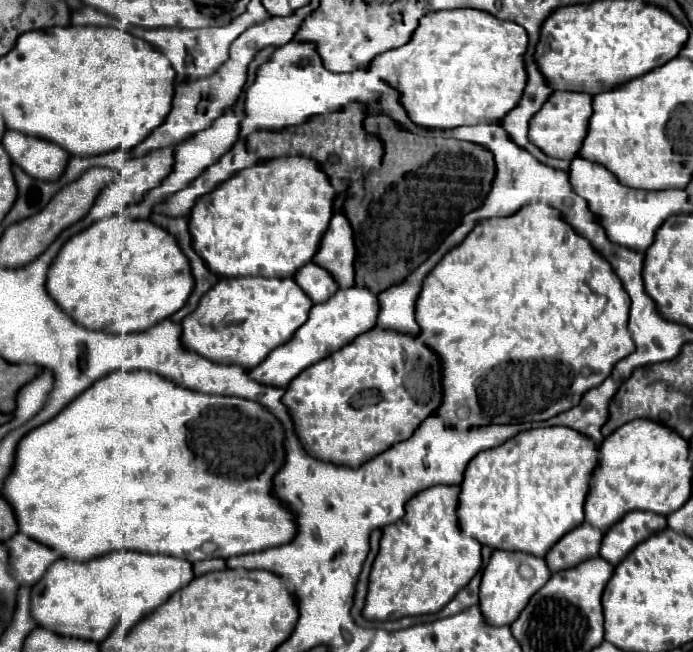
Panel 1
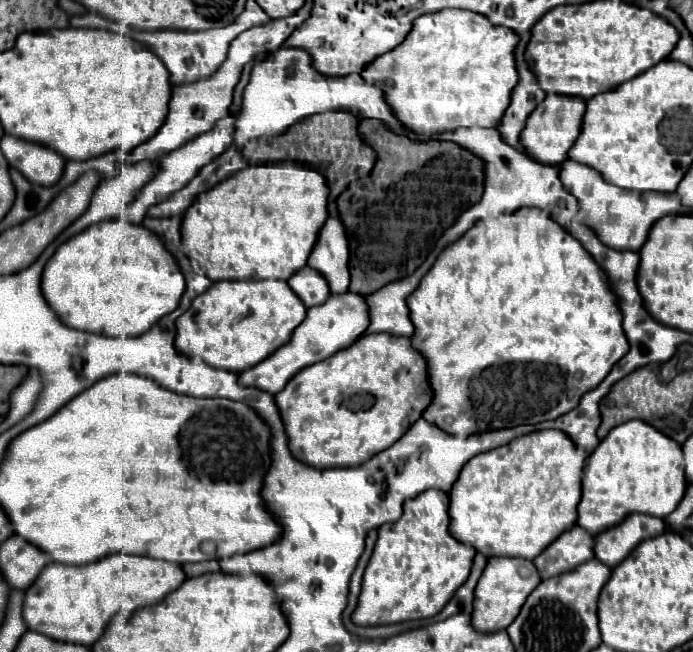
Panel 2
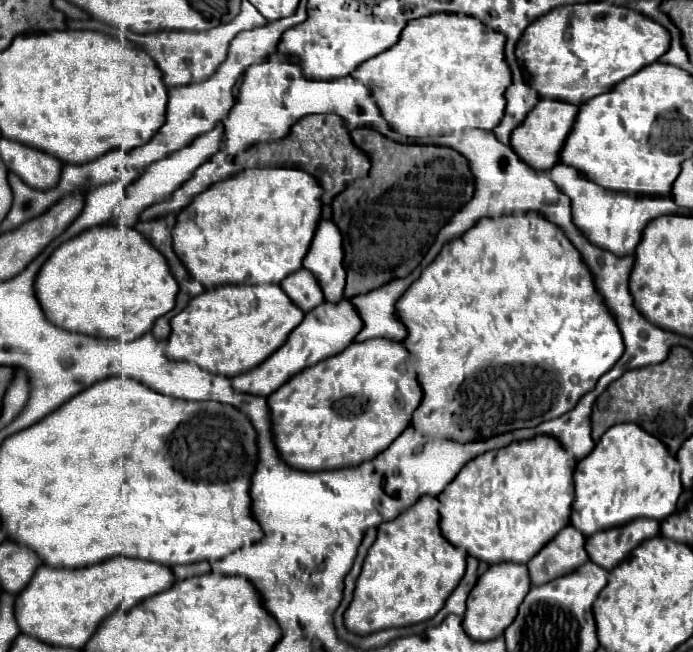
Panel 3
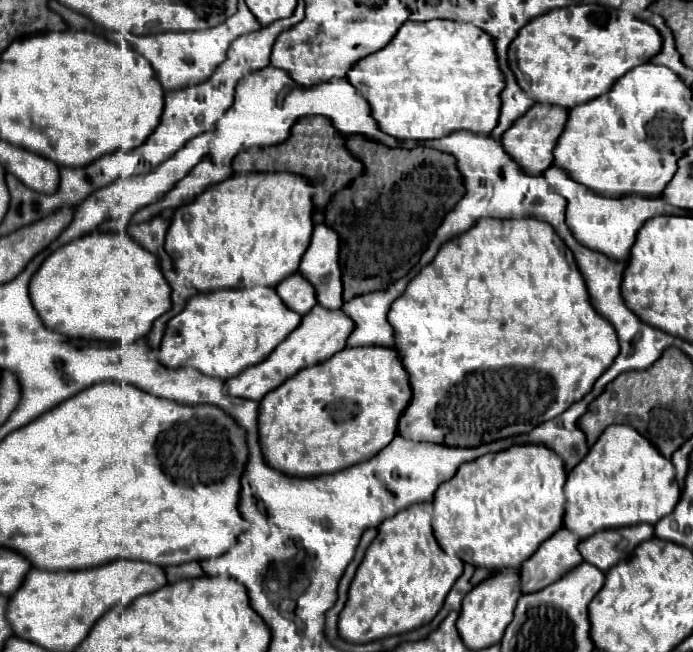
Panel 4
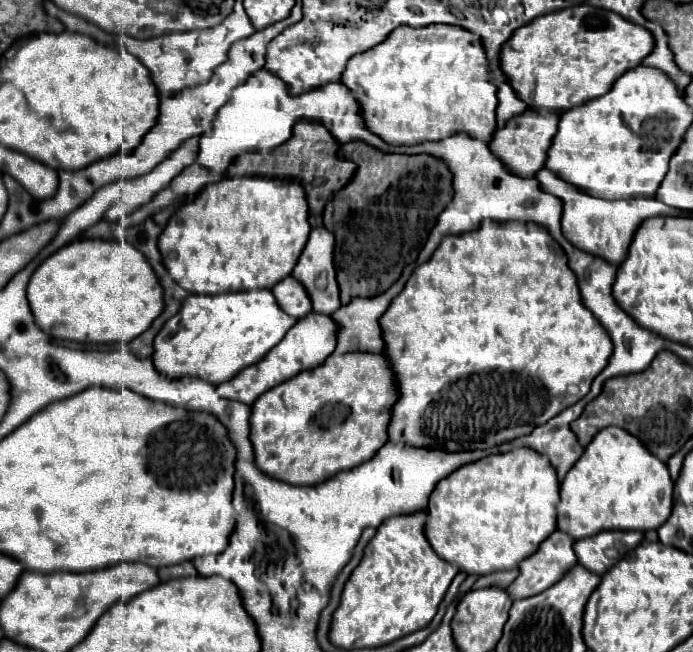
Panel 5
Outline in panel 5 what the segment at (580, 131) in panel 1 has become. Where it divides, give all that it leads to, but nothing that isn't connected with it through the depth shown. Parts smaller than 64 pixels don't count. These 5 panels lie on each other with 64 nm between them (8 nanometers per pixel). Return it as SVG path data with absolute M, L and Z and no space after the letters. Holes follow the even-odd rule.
M526 110L510 118L504 128L496 130L492 140L488 142L488 148L506 166L506 170L510 170L520 178L532 178L546 160L546 150L552 142L552 136L556 134L556 124L558 124L558 116L552 116L552 114L546 116L546 114Z

